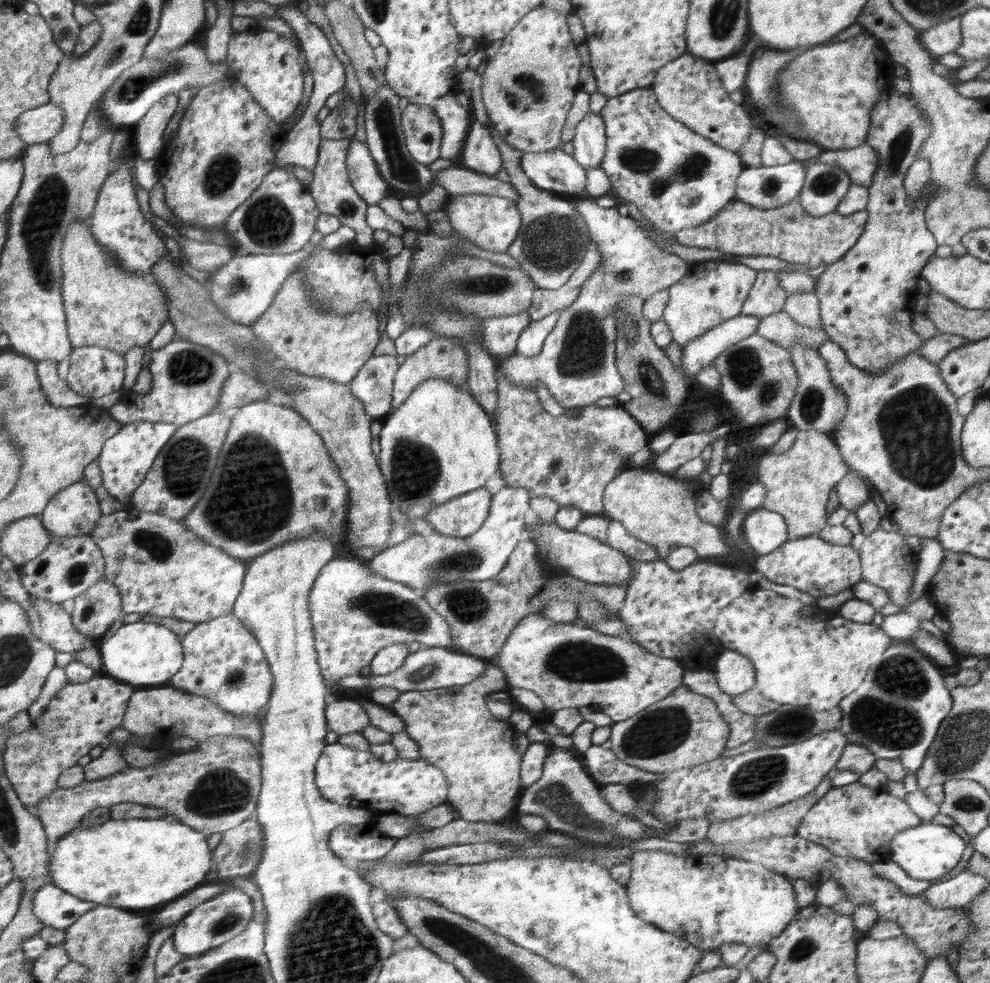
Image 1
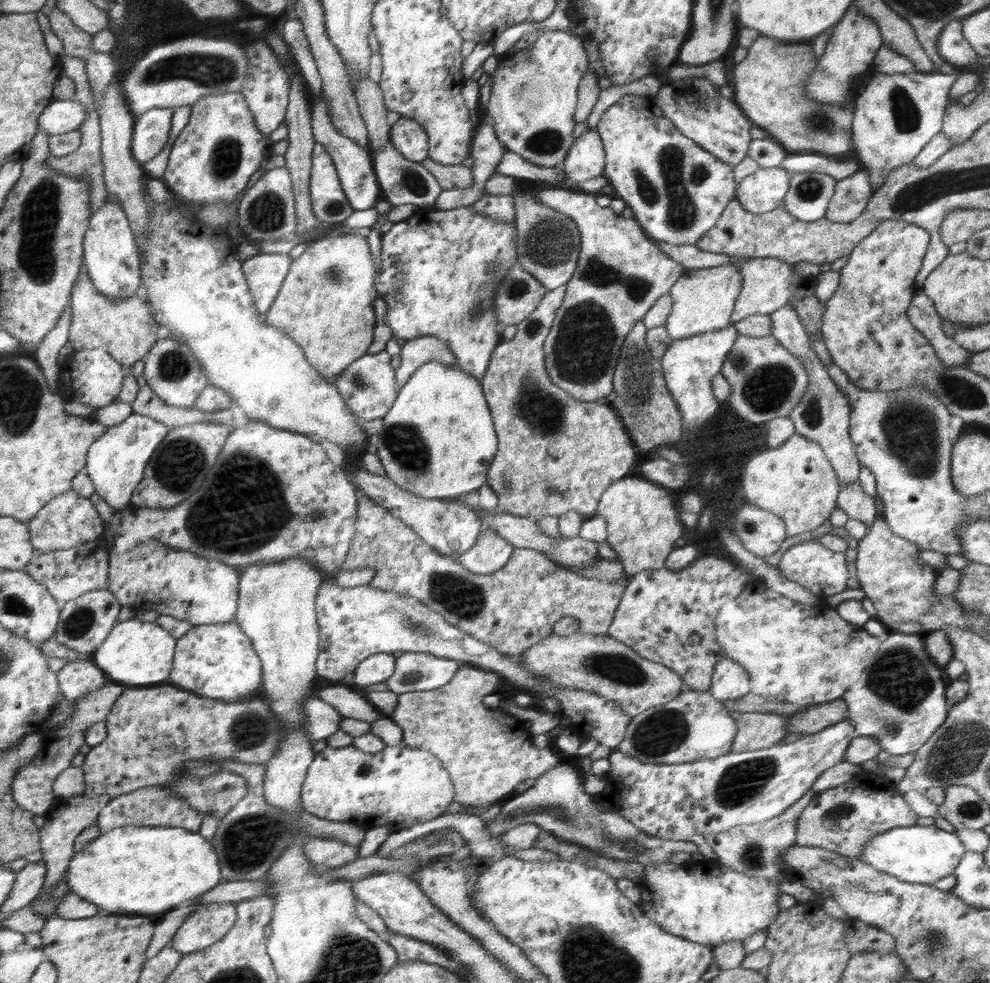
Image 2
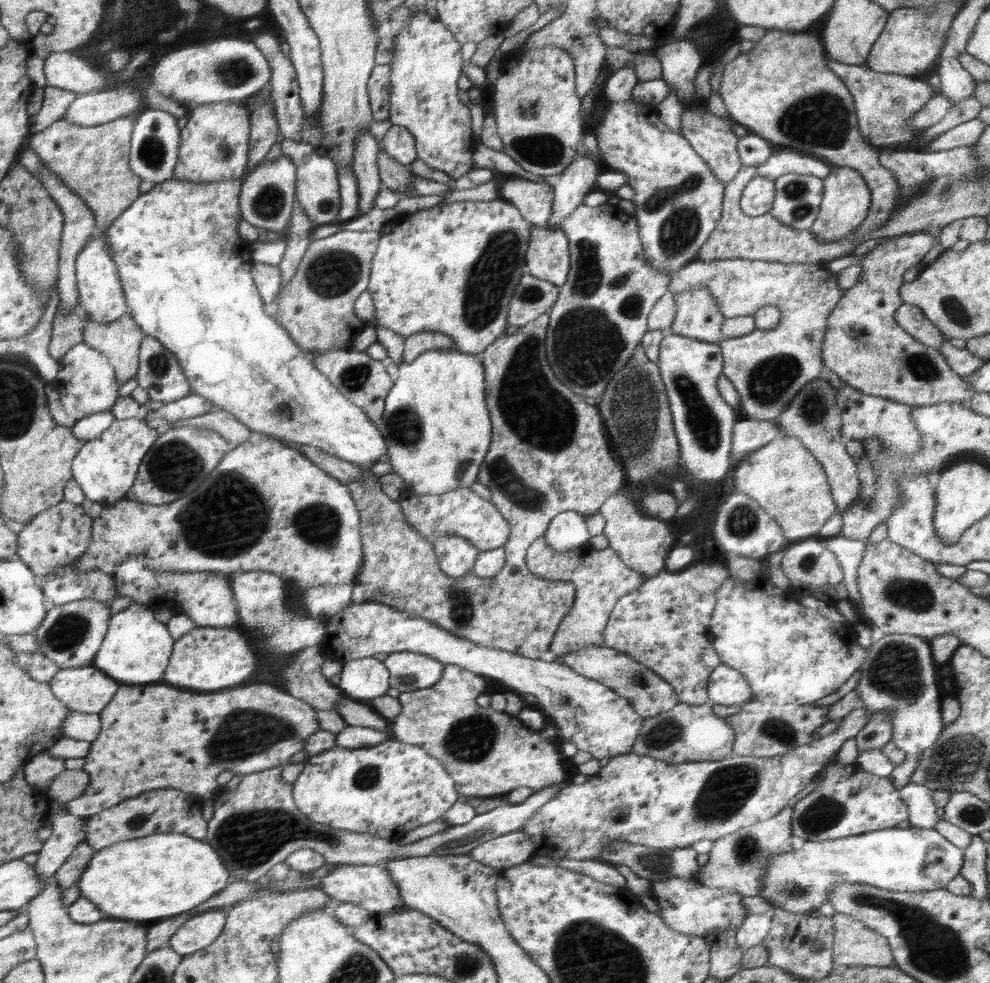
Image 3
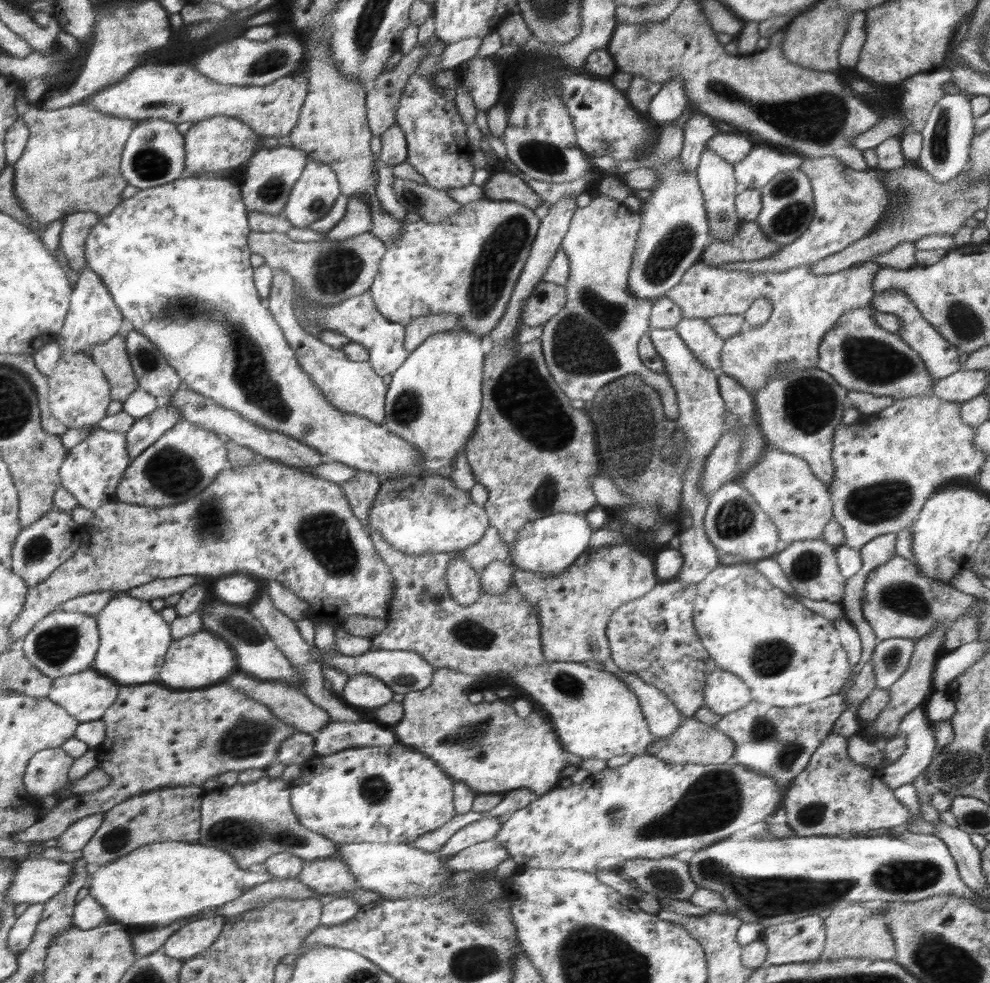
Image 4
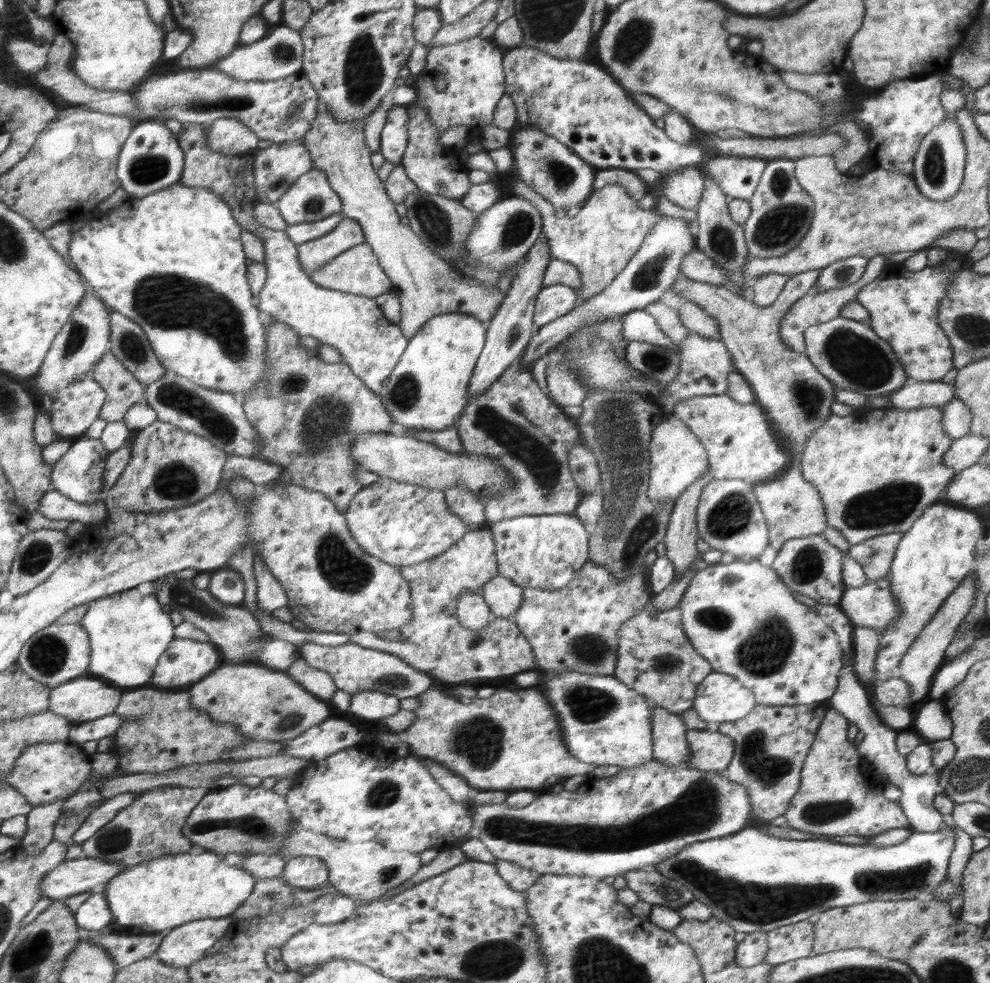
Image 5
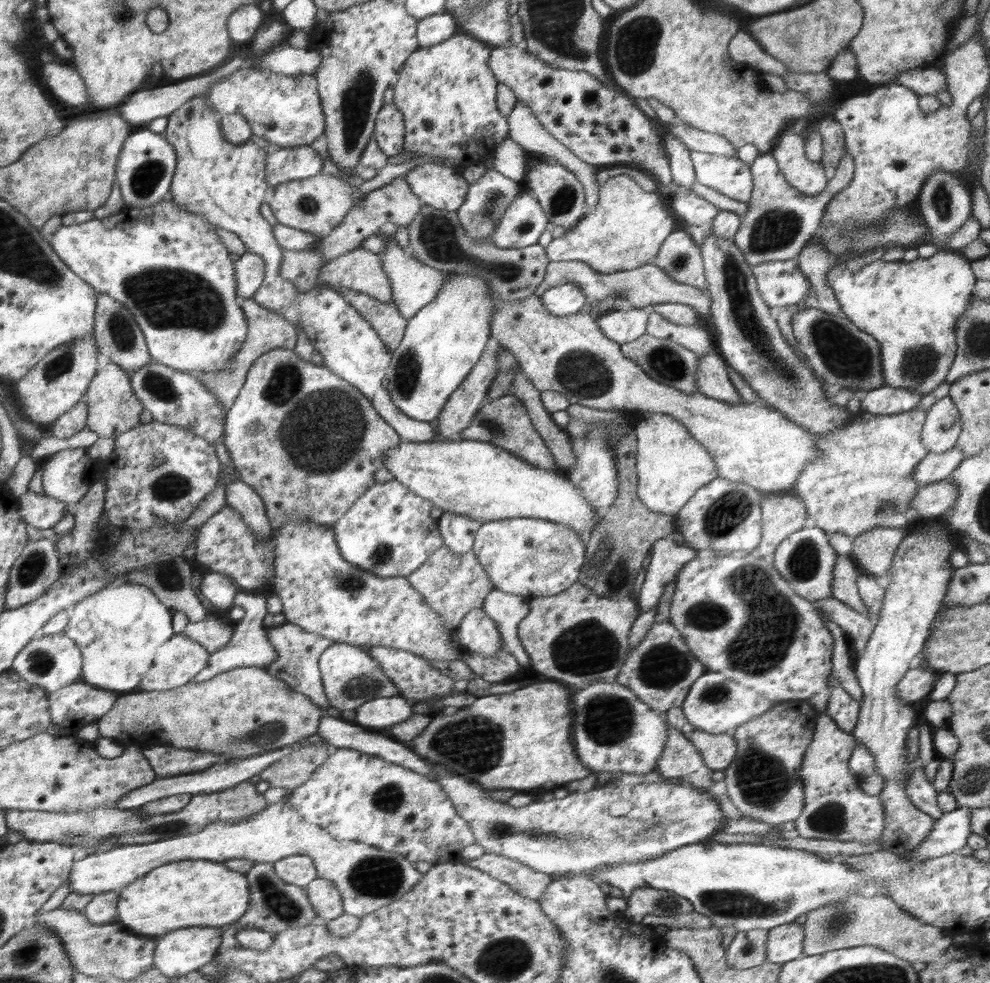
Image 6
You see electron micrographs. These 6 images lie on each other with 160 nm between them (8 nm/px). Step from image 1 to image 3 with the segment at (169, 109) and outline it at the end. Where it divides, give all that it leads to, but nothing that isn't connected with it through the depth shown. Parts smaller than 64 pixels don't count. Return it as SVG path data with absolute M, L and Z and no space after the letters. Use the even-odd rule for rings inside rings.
M148 108L136 115L134 134L131 137L129 167L144 182L162 183L173 178L178 162L181 128L177 118L159 109Z

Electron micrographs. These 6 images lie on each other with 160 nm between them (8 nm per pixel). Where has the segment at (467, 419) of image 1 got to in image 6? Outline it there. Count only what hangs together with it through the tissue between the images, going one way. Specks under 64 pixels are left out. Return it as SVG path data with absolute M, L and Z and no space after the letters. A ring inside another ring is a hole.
M446 271L444 286L432 304L407 319L403 340L392 352L390 368L383 378L392 402L406 416L434 422L448 397L464 382L491 342L493 317L490 286L476 275Z

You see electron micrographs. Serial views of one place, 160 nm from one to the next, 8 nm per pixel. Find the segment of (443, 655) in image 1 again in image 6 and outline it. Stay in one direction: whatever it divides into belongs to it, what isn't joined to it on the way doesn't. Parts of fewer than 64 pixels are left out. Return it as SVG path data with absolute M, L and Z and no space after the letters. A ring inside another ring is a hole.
M333 642L319 658L323 689L328 703L339 711L354 710L376 698L390 698L399 694L399 687L388 678L378 659L359 645Z

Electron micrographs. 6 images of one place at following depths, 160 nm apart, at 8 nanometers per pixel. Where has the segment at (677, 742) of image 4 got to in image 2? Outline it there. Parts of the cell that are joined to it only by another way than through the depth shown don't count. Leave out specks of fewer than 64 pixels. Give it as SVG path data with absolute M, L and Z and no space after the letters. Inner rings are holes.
M682 690L672 701L650 708L643 714L634 716L624 733L624 741L616 747L616 751L629 757L637 758L648 764L678 765L685 762L712 759L728 754L733 749L733 742L737 734L736 722L724 708L724 702L716 700L709 690Z

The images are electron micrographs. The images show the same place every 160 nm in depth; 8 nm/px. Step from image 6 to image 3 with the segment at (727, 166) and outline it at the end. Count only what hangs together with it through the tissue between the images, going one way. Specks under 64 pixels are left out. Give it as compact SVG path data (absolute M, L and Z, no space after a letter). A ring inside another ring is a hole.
M784 150L772 153L769 159L759 164L756 167L756 174L769 176L774 180L786 173L810 174L823 179L831 173L831 170L831 164L812 154L805 155L801 152Z

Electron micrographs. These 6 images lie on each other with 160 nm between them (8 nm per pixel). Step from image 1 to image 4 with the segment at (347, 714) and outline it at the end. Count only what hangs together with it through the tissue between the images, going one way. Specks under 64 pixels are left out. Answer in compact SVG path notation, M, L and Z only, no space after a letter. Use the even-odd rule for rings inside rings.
M158 681L140 686L122 686L116 701L102 716L106 728L104 741L96 748L96 768L106 772L112 782L94 794L81 794L77 798L65 798L52 810L23 832L16 833L16 841L30 843L58 839L66 829L81 818L105 813L129 798L148 793L154 789L176 786L198 786L203 788L212 778L229 771L267 769L276 760L284 742L298 733L296 726L284 723L272 712L272 708L252 698L239 687L216 684L200 689L174 689Z

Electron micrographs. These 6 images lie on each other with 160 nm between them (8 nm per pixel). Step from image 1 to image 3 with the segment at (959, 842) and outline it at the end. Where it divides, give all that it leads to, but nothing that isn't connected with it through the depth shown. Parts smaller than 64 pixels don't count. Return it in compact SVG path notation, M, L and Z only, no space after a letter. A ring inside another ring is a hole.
M892 828L824 842L806 841L804 846L798 850L767 856L767 869L763 876L763 885L759 896L775 906L772 910L780 909L798 913L818 911L820 906L827 901L827 895L831 888L841 880L859 882L886 890L897 890L898 892L944 889L946 884L965 868L964 857L962 849L954 846L934 828Z

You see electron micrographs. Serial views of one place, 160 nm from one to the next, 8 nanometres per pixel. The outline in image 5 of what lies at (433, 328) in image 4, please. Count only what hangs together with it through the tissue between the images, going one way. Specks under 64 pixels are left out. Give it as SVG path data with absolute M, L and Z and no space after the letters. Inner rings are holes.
M319 106L318 116L315 118L310 132L302 138L302 144L310 151L311 157L314 159L314 168L327 171L331 186L343 201L341 209L343 216L354 219L360 224L365 242L373 248L375 255L379 256L381 266L390 277L392 287L395 288L399 302L402 304L402 320L399 322L399 326L403 335L407 339L414 337L422 326L437 314L471 314L479 321L490 322L504 301L505 289L484 288L482 284L478 284L476 279L456 274L448 263L432 253L431 248L420 240L410 226L400 224L401 215L395 209L396 204L391 201L384 180L379 177L378 170L374 169L370 162L371 150L365 145L363 126L364 122L339 122L339 118L335 118L335 115L331 114L331 110L325 110Z

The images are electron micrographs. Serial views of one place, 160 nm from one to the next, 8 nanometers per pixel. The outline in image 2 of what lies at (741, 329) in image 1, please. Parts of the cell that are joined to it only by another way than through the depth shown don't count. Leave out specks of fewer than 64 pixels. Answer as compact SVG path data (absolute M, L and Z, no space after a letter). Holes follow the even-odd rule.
M731 323L720 330L673 340L660 359L667 389L679 406L683 432L688 436L696 436L719 411L719 400L716 400L711 389L712 379L721 373L727 352L738 335L739 332Z

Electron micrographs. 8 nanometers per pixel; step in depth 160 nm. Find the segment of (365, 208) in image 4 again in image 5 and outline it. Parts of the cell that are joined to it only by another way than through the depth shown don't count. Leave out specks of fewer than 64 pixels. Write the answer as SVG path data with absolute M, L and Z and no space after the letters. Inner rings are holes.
M343 218L325 236L299 245L300 264L303 264L304 273L310 276L312 272L328 265L338 254L364 242L360 224L354 219Z

